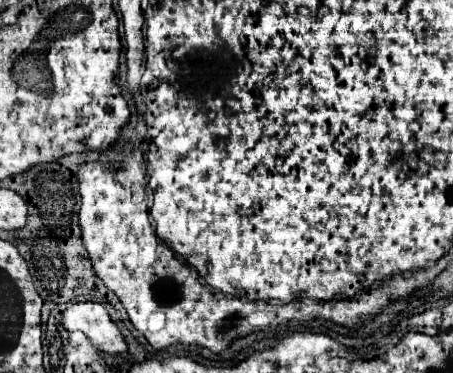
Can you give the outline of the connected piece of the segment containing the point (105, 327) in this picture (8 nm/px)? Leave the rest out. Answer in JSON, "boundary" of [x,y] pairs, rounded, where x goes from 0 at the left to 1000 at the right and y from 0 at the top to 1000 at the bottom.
{"boundary":[[[177,810],[155,815],[137,842],[137,863],[146,885],[185,890],[208,928],[216,928],[234,949],[283,954],[283,928],[260,874],[243,858],[243,842],[225,815]]]}

